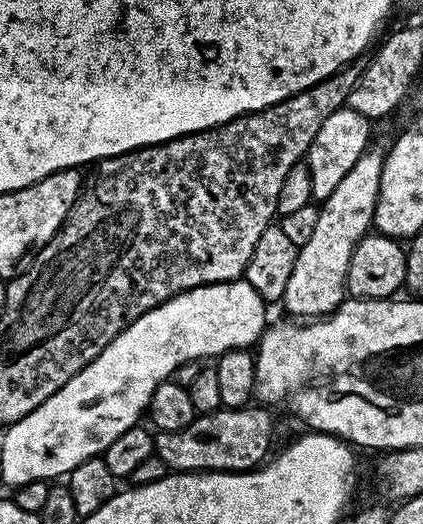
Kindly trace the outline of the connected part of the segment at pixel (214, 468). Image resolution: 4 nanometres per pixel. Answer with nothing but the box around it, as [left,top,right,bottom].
[155,407,272,473]

